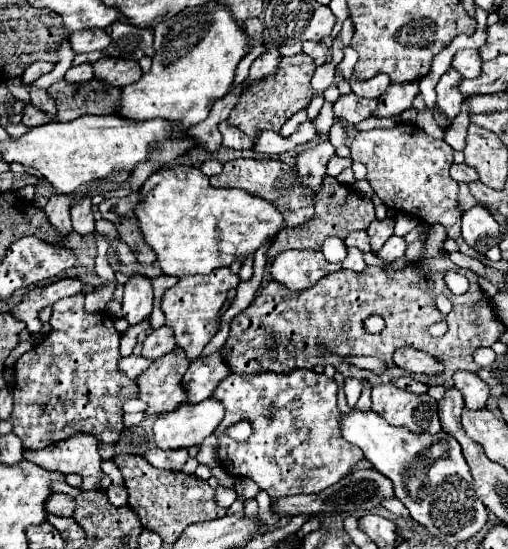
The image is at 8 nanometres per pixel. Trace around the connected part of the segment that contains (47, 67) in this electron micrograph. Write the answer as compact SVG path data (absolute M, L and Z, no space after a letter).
M36 61L36 63L32 63L32 65L30 65L30 67L24 71L22 79L24 79L24 83L32 83L36 77L40 77L40 75L44 75L44 73L50 73L54 67L56 67L56 63Z

